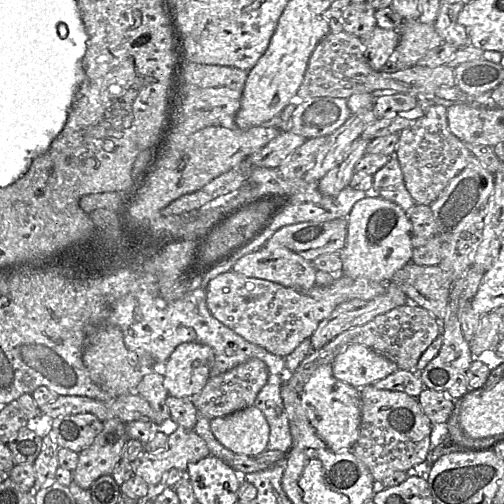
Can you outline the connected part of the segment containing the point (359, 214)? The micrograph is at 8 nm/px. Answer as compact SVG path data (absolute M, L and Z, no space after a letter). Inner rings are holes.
M365 197L354 204L347 219L348 219L348 229L347 229L346 242L343 248L340 250L340 252L334 252L334 253L340 254L341 261L342 261L342 268L341 268L342 275L347 276L348 278L360 279L363 281L372 281L375 283L386 283L386 282L390 282L394 274L398 270L400 270L406 263L412 260L411 223L407 217L407 213L405 213L402 210L402 208L396 205L395 203L382 199L382 198Z

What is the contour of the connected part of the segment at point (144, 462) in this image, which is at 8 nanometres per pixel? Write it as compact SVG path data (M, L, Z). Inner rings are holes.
M171 428L164 450L144 453L133 463L133 473L150 488L164 486L165 476L170 470L186 471L190 464L208 457L210 451L204 440L194 429Z

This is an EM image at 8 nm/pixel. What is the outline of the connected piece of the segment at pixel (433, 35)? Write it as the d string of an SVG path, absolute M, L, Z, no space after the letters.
M418 19L404 20L399 30L399 43L381 71L396 72L413 67L441 43L442 38L434 24L427 24Z

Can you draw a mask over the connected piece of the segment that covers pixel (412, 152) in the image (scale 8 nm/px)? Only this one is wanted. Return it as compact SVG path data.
M454 85L453 87L441 87L439 89L436 89L433 93L429 93L424 96L417 96L417 98L418 98L418 106L416 106L416 107L419 107L420 110L423 111L423 115L421 117L419 117L414 123L409 125L409 127L405 128L401 132L399 132L398 143L397 143L394 155L397 157L398 161L399 161L399 164L400 164L400 167L401 167L401 170L403 173L405 186L406 186L408 192L411 194L414 202L417 204L430 205L439 196L439 194L447 186L447 184L450 182L450 180L453 177L455 177L457 174L459 174L468 165L467 144L465 144L460 139L458 139L455 135L453 135L448 128L448 107L454 106L454 105L469 105L471 107L496 108L497 106L489 92L485 92L478 96L468 95L468 94L462 92L456 85Z

